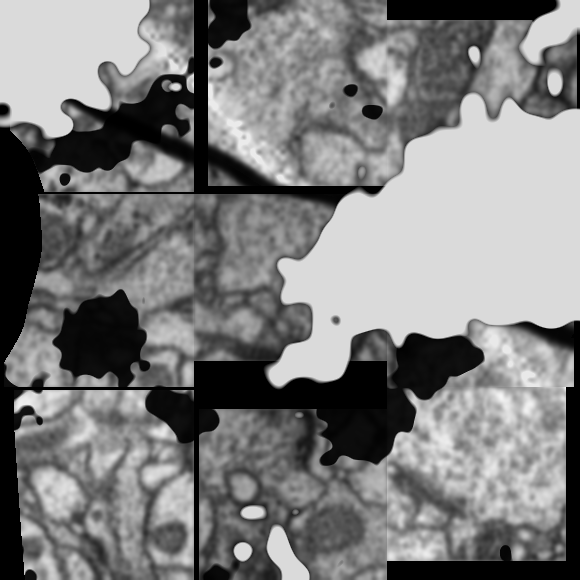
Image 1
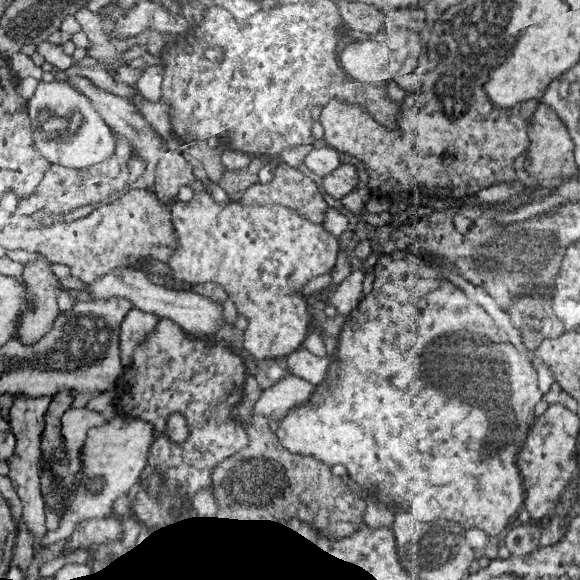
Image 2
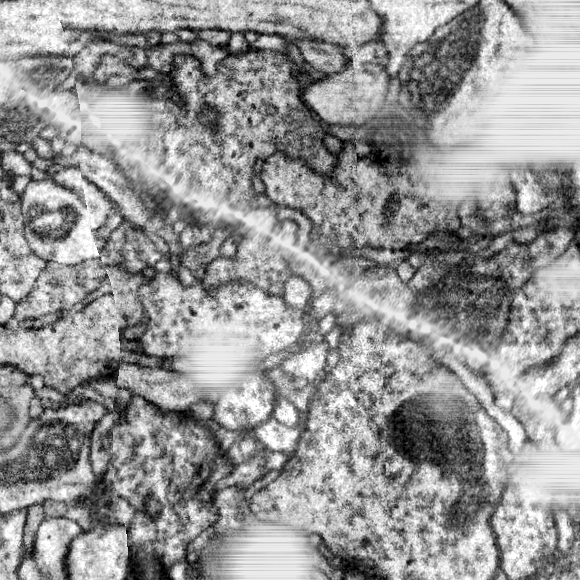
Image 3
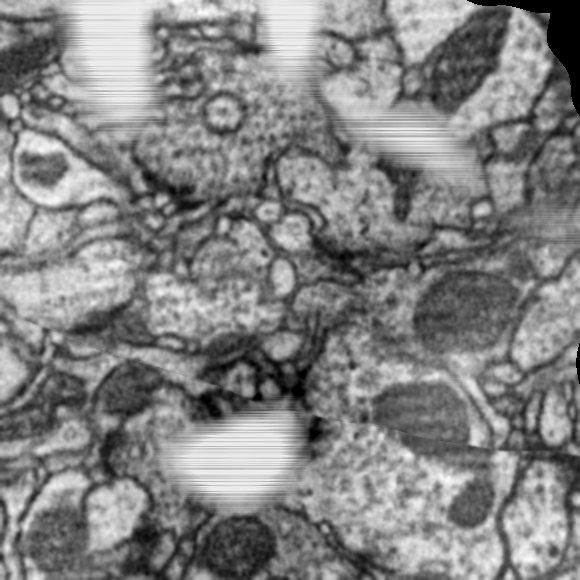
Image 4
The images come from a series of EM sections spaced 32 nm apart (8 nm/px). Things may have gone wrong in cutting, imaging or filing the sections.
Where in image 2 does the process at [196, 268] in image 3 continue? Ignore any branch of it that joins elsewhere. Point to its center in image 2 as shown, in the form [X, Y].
[234, 183]

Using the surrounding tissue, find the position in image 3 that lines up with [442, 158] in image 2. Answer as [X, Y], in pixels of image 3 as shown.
[384, 210]

